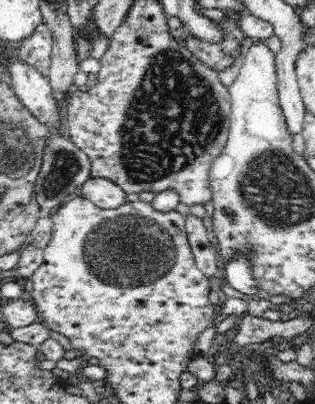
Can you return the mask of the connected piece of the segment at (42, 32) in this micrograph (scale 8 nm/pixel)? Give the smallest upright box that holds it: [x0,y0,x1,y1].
[19,25,52,79]

